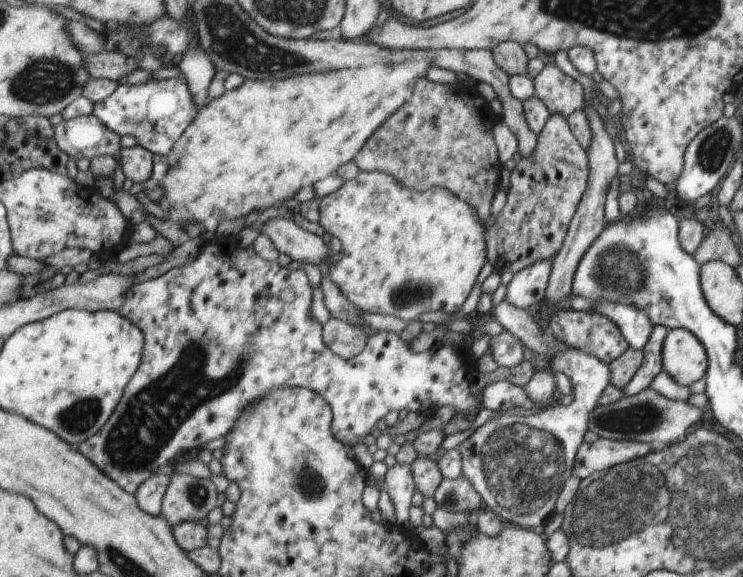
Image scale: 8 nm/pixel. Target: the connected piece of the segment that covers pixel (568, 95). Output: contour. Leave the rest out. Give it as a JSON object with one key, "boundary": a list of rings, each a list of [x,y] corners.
{"boundary":[[[547,63],[533,80],[535,97],[549,110],[551,114],[561,114],[567,119],[571,112],[581,110],[584,104],[583,90],[581,84],[565,75],[554,63]]]}

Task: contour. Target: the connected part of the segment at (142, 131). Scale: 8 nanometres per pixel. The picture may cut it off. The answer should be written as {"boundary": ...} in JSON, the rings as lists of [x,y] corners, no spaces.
{"boundary":[[[184,77],[167,78],[137,86],[120,85],[108,98],[94,104],[94,116],[122,138],[131,135],[136,145],[157,156],[168,155],[197,114]]]}

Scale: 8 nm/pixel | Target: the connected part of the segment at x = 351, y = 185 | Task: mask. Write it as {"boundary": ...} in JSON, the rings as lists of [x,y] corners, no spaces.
{"boundary":[[[360,171],[355,178],[345,181],[333,194],[325,196],[319,201],[318,206],[319,226],[323,228],[324,233],[330,237],[335,237],[341,244],[341,258],[334,264],[329,265],[329,279],[337,286],[337,290],[355,306],[359,311],[377,313],[381,315],[394,316],[395,318],[409,321],[415,321],[419,314],[441,310],[445,314],[451,314],[461,308],[463,300],[467,298],[477,272],[485,264],[485,244],[483,244],[483,226],[477,220],[476,210],[465,203],[463,200],[456,198],[452,192],[445,188],[433,188],[433,190],[409,190],[401,186],[400,182],[391,178],[389,174],[383,174],[377,171]]]}

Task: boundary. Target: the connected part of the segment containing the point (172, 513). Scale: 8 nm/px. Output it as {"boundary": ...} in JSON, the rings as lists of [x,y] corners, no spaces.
{"boundary":[[[173,474],[165,490],[160,517],[169,527],[189,520],[205,522],[216,504],[215,486],[207,478],[195,478],[190,474]]]}

